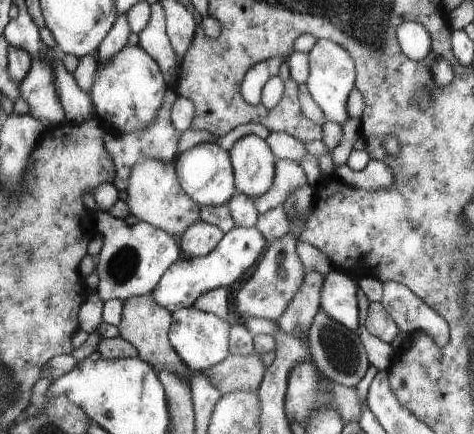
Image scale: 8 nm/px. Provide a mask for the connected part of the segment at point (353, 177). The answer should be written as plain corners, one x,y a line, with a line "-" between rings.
371,160
363,171
358,172
353,171
347,165
339,165
333,175
343,183
347,183
349,187
366,192
389,189
395,185
396,181
393,169
379,160

